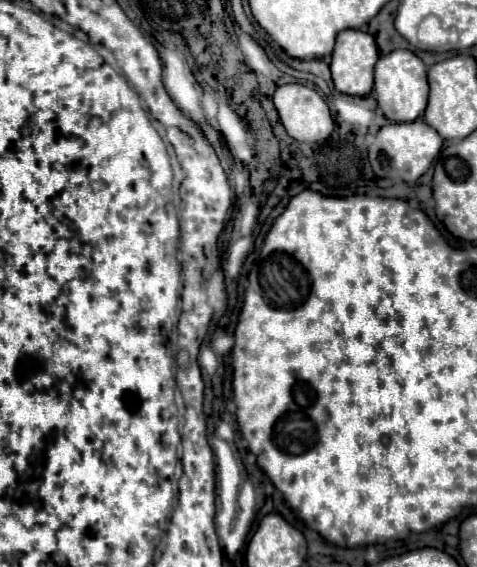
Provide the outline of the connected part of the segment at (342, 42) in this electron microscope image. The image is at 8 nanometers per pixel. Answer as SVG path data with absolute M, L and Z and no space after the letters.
M342 30L336 36L330 70L338 92L368 96L374 86L374 64L380 58L376 40L362 30Z

